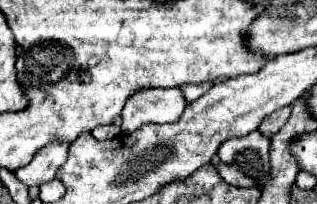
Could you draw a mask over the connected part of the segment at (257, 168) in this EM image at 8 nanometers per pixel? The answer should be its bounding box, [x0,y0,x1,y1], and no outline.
[218,132,270,186]

